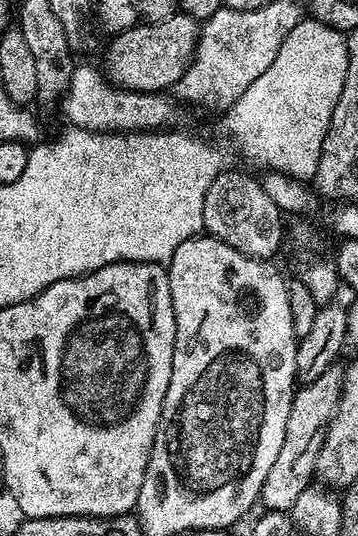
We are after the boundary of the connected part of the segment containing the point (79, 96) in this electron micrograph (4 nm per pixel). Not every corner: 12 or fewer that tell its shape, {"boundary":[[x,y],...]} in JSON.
{"boundary":[[80,64],[61,98],[76,129],[159,131],[175,109]]}

